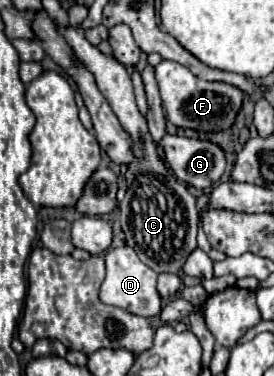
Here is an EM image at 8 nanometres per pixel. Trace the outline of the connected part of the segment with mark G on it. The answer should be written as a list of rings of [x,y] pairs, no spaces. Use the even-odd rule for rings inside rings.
[[[166,134],[160,142],[160,148],[164,150],[164,162],[168,166],[168,170],[186,186],[202,190],[202,192],[210,192],[212,186],[220,180],[220,176],[224,174],[226,168],[226,158],[224,152],[210,142],[202,142],[202,140],[192,140],[192,138],[182,138],[182,136],[170,136]]]

